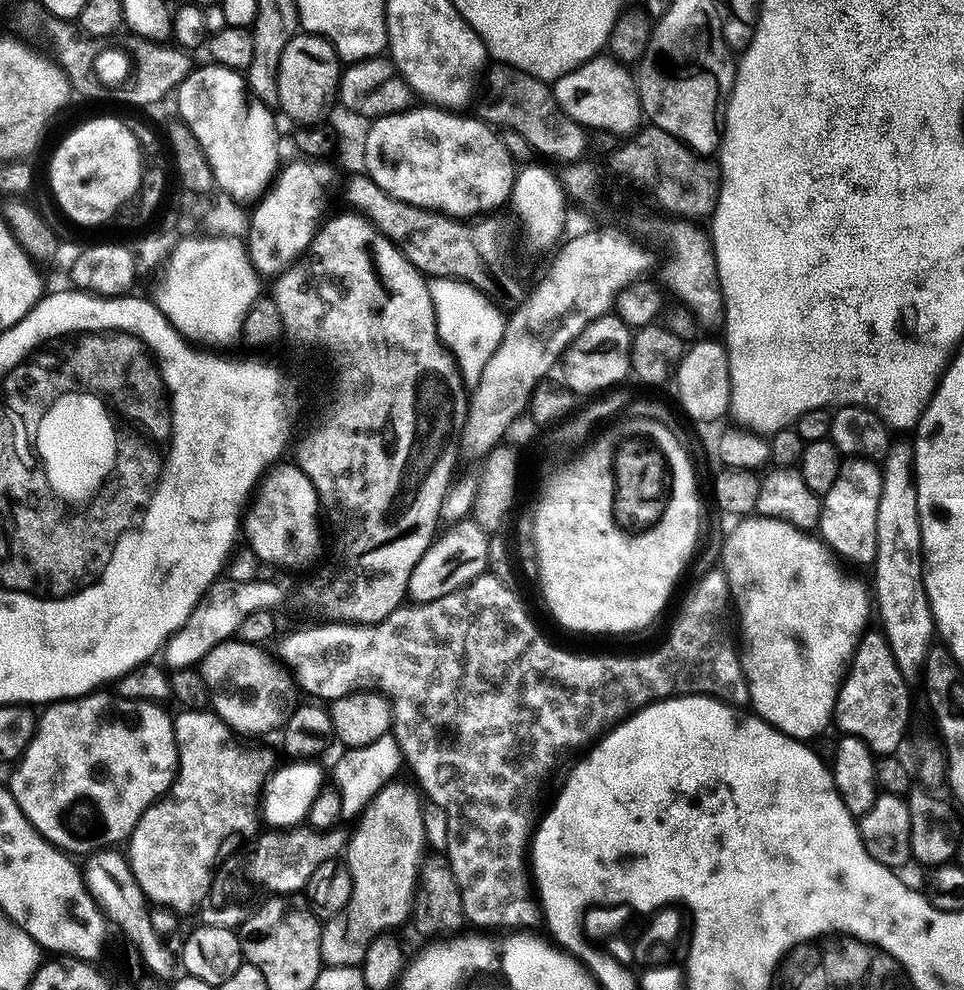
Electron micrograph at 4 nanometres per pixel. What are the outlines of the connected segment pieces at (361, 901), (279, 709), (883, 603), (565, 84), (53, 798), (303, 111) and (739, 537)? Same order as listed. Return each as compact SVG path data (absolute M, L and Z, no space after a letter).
M393 778L384 784L372 797L355 821L356 829L346 840L346 863L350 870L352 889L350 902L334 918L323 921L320 929L320 958L327 967L363 965L366 950L370 950L370 942L374 938L391 933L399 924L407 925L414 912L414 897L418 892L418 877L425 863L426 830L423 828L425 801L415 783Z
M233 638L214 646L198 665L208 683L211 711L215 712L233 733L272 732L283 729L288 715L297 703L298 689L291 672L278 663L258 644L247 644Z
M893 443L882 457L882 498L878 498L876 541L874 608L880 611L879 627L901 670L906 674L919 673L934 642L934 625L932 607L924 589L924 547L918 522L918 490L911 443Z
M607 54L595 56L582 66L570 70L570 74L558 77L554 82L554 95L560 109L570 118L574 118L574 122L581 124L585 130L631 134L641 127L640 95L636 93L633 73Z
M97 690L75 700L58 700L43 709L36 721L34 738L15 761L12 777L6 780L14 802L29 822L62 852L91 854L120 846L132 835L138 818L156 803L176 779L175 767L164 768L160 756L148 756L148 736L166 732L164 712L151 700L111 700L107 691Z
M297 34L294 38L290 38L278 62L279 111L284 111L299 125L319 121L328 99L336 96L341 71L341 61L336 55L334 46L325 36Z
M759 514L749 515L747 518L741 519L739 522L733 523L736 524L732 528L732 533L729 534L728 537L724 540L724 565L722 565L722 571L724 577L728 579L728 591L730 593L730 600L733 605L736 604L740 607L740 628L738 624L738 632L742 637L742 647L739 649L740 653L740 665L742 666L742 670L744 671L744 677L746 678L746 682L748 683L748 698L750 701L750 708L755 715L760 716L765 720L770 726L774 726L778 731L785 732L788 736L793 736L795 740L803 740L805 742L811 741L811 736L816 736L819 732L824 732L834 720L834 713L836 710L836 699L838 698L838 694L840 693L840 686L844 682L845 675L848 670L849 664L852 662L852 656L856 652L856 647L858 646L858 642L860 641L860 637L864 635L866 629L869 627L868 624L868 608L870 612L870 592L864 589L864 584L860 580L855 580L852 576L847 576L846 573L843 572L840 567L842 567L841 561L837 559L834 555L831 548L828 547L827 544L824 543L823 540L820 539L819 535L813 534L811 531L805 530L803 528L796 528L790 522L786 522L785 520L779 520L778 518L770 518L769 516L762 516Z

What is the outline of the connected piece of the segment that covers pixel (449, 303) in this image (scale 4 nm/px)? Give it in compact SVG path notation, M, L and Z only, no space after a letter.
M433 276L428 280L428 289L430 302L434 302L437 338L451 353L461 381L475 386L486 362L490 362L490 354L494 354L494 350L498 350L498 342L502 342L505 313L500 313L503 311L487 296L461 280Z

